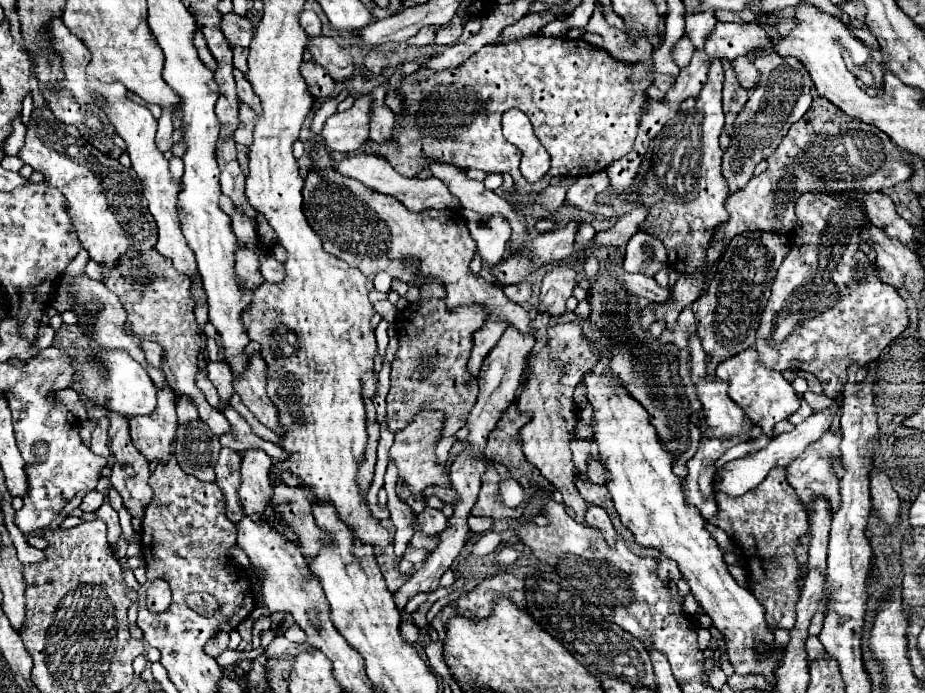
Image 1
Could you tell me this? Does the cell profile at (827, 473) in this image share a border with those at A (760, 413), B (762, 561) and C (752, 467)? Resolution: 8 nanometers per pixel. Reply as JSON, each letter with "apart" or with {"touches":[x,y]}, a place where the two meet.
{"A":"apart","B":{"touches":[795,491]},"C":{"touches":[806,447]}}

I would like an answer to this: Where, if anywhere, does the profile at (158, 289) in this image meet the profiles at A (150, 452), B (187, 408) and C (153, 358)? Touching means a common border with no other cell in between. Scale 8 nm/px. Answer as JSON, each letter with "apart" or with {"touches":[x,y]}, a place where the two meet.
{"A":{"touches":[172,389]},"B":{"touches":[191,403]},"C":{"touches":[159,345]}}

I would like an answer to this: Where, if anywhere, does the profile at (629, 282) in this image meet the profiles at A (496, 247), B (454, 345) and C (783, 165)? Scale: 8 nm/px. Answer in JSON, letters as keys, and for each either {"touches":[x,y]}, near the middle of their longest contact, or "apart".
{"A":"apart","B":"apart","C":{"touches":[665,299]}}

